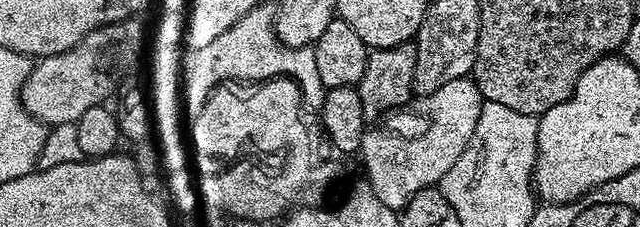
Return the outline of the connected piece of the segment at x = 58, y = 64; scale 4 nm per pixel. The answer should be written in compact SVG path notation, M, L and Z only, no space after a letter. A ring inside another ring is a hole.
M123 24L98 26L96 30L90 30L80 42L73 44L73 48L69 48L65 52L54 54L48 58L38 59L28 69L27 77L23 79L17 91L18 101L21 103L22 109L36 123L48 122L48 127L57 128L65 120L73 120L77 116L84 114L87 110L96 109L96 107L106 100L111 91L116 89L117 83L120 81L118 78L126 70L134 68L135 61L138 58L139 42L123 27Z

